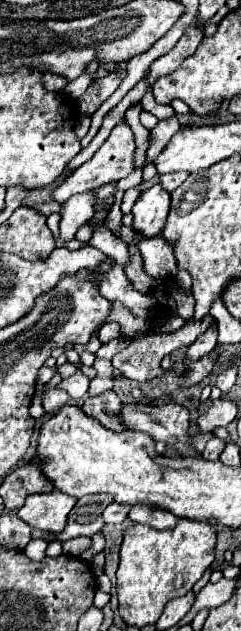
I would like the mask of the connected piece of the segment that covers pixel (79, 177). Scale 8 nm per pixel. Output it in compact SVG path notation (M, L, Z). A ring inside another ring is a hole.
M121 121L117 127L113 127L111 135L107 137L107 141L101 145L101 149L93 155L91 161L87 161L85 165L81 165L79 169L75 169L71 175L67 175L51 193L51 199L57 203L65 203L71 195L77 193L85 193L91 189L97 189L105 183L113 183L119 181L123 177L127 177L133 171L133 153L135 153L135 139L133 139L133 131L131 127Z

